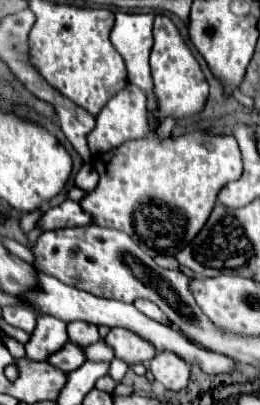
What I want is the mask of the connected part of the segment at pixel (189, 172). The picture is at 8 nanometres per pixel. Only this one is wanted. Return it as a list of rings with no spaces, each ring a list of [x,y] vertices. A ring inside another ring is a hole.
[[[189,133],[175,141],[157,141],[157,135],[149,139],[139,139],[133,143],[123,143],[109,153],[101,153],[93,161],[99,171],[99,185],[87,193],[79,205],[95,217],[95,223],[101,227],[111,227],[123,231],[139,243],[139,247],[151,255],[177,255],[203,227],[209,219],[213,205],[217,201],[217,193],[229,183],[239,179],[243,171],[243,159],[239,153],[239,145],[235,137],[217,137],[205,133]]]

